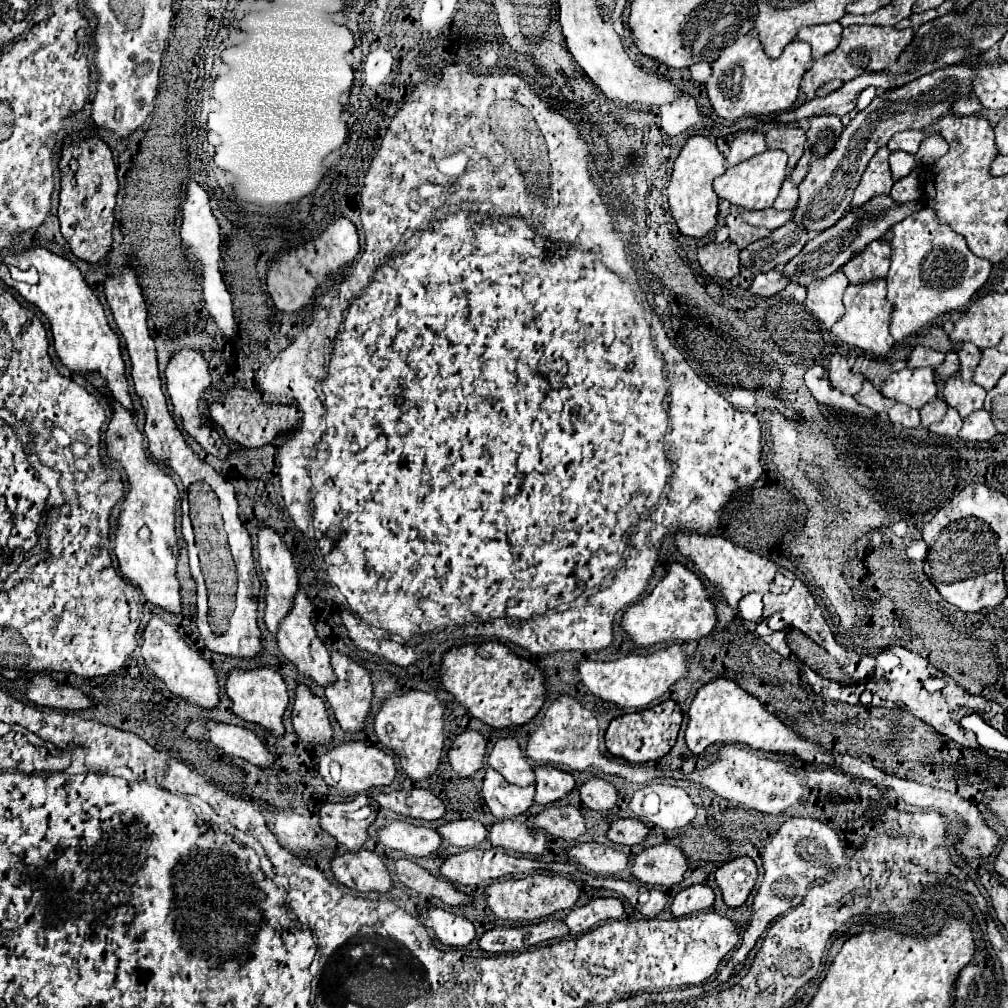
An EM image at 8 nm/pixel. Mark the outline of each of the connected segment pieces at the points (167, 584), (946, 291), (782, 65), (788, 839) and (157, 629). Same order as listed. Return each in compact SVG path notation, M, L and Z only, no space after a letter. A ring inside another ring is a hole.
M113 404L113 418L107 428L107 454L111 460L117 460L129 482L129 492L121 508L115 556L119 570L129 578L145 598L169 614L181 612L179 580L175 574L177 562L177 536L175 536L175 502L179 492L173 480L147 458L143 450L143 436L137 430L133 416L121 406Z
M921 208L919 212L911 214L903 222L895 224L891 228L891 268L887 272L887 300L893 304L889 330L895 340L903 340L911 332L917 332L927 322L933 322L937 316L941 316L947 310L959 310L963 308L971 296L987 282L991 274L991 262L985 258L975 256L961 234L953 232L949 226L941 226L935 218L935 212L931 208Z
M753 34L739 36L711 64L713 68L709 76L711 94L707 90L709 102L717 112L717 116L729 122L735 122L739 118L757 118L757 116L769 116L775 112L777 114L785 112L797 100L799 84L805 74L805 64L809 60L811 60L811 48L809 44L803 44L799 40L793 40L777 60L771 60L763 52L757 36Z
M813 818L787 820L769 838L769 844L765 846L765 854L763 854L765 878L763 878L763 884L761 884L759 892L755 894L751 924L749 924L747 932L743 934L741 946L733 952L733 958L729 960L727 968L719 974L719 980L721 978L729 978L731 974L737 974L737 970L741 966L745 966L749 952L753 950L757 940L763 936L763 932L769 928L769 924L777 916L781 916L789 908L793 908L793 904L797 906L803 900L803 896L809 890L813 880L825 878L829 872L841 870L845 864L847 864L847 860L845 860L845 846L839 840L839 836L825 822L819 822L819 820L813 820ZM743 958L745 958L745 962L743 962Z
M153 616L149 626L145 628L141 654L145 658L145 664L157 674L157 678L161 678L165 682L165 686L169 688L171 694L175 694L177 698L181 698L189 704L195 704L203 710L211 710L211 708L219 706L219 682L217 682L217 676L215 676L211 664L201 656L201 652L197 648L189 648L181 640L177 630L173 626L169 626L161 616Z

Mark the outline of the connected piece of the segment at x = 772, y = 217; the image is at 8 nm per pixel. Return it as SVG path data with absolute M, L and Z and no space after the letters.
M739 208L739 212L743 214L743 218L745 218L749 224L763 226L763 228L769 228L769 230L775 230L775 228L783 226L785 222L793 220L793 216L795 216L795 208L793 208L793 210L785 210L785 212L779 212L779 210L775 210L775 208L745 212L745 210Z

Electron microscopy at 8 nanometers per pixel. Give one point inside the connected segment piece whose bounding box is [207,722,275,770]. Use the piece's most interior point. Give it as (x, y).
(234, 740)

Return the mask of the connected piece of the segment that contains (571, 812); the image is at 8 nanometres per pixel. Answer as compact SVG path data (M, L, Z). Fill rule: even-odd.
M553 806L535 816L535 822L547 834L561 840L577 840L585 834L585 820L575 806Z

